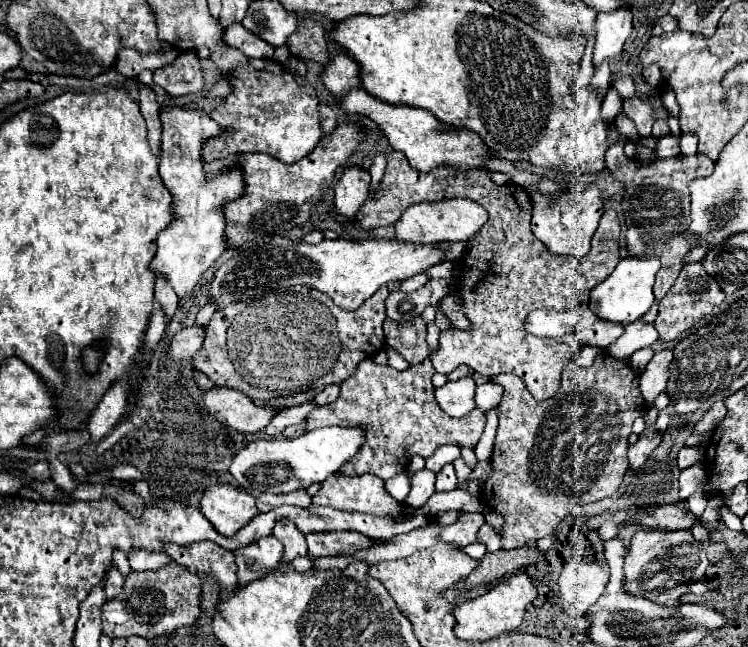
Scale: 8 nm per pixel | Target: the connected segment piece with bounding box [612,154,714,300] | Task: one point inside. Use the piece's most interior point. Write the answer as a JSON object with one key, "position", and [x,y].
{"position":[656,205]}

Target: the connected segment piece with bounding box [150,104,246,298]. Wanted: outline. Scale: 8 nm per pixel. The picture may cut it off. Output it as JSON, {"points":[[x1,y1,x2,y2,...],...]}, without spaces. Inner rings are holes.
{"points":[[168,104,160,110,160,120,162,120,162,138,160,138,160,176,166,182,166,188,170,190,174,202,172,202,172,222,168,228,164,228,158,234,158,252,154,260,150,262,150,270,154,274,160,274,166,278,166,282,174,288,178,298,184,298,186,294,192,292,192,288,198,284,200,276,204,270,208,270,216,258,226,250,228,238,226,238,226,214,224,208,232,200,238,200,244,196,244,172,242,168,224,168,218,172,216,178,208,178,206,172,206,160,202,158,202,148,206,140,216,138,224,132,218,122,210,118,206,110,194,110,194,108,182,108,176,104]]}

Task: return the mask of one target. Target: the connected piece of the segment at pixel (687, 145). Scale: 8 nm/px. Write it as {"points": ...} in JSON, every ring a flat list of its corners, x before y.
{"points":[[682,134,680,136,680,154,694,154,696,146,698,146,696,136,692,136,692,134]]}

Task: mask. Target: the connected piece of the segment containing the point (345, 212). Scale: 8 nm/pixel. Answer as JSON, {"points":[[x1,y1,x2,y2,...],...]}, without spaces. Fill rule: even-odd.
{"points":[[348,168,336,186,336,212,352,220,360,206,368,200,370,174,362,168]]}

